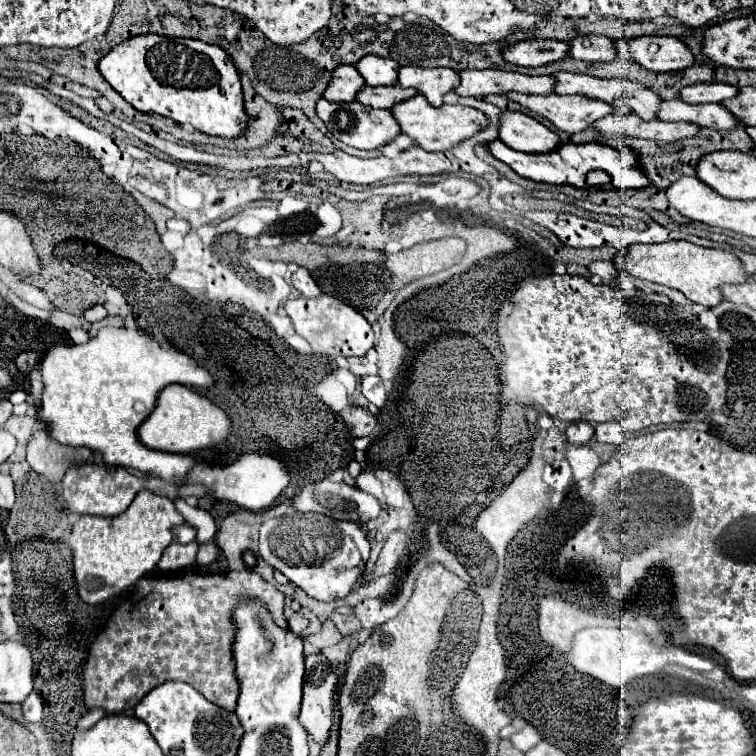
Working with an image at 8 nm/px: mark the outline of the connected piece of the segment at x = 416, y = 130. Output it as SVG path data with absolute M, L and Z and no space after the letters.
M416 95L412 99L394 105L392 113L402 127L402 133L416 139L416 143L426 151L448 151L488 127L488 117L482 111L472 107L462 107L462 105L432 107L424 95Z

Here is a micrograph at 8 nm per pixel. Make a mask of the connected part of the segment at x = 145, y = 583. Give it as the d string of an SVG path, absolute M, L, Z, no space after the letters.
M250 569L230 571L226 575L196 575L186 573L180 577L142 577L134 587L134 595L130 601L122 603L110 617L106 629L96 637L90 647L88 661L84 665L84 701L86 707L102 707L108 715L134 709L134 705L156 685L178 679L190 683L198 693L202 693L210 703L234 711L238 699L238 681L234 677L234 659L232 659L232 641L234 627L230 621L230 613L236 601L242 595L256 597L264 605L268 605L274 621L280 627L288 627L282 609L284 595L264 581L258 573Z

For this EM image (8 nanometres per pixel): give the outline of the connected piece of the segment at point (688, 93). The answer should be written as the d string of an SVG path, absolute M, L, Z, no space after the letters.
M696 83L680 91L680 99L686 103L722 103L736 97L738 89L726 83Z

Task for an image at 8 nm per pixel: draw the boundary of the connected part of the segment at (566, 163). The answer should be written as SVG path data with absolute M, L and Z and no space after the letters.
M502 141L490 143L488 149L496 159L500 159L508 167L512 167L518 175L532 179L532 181L540 181L540 183L572 185L572 187L588 189L588 183L586 183L588 173L606 171L610 175L610 183L608 183L610 189L644 189L644 187L652 185L652 181L648 181L648 177L644 177L644 169L640 167L638 155L632 153L632 149L612 149L602 143L584 143L584 145L564 143L562 147L558 147L552 153L522 153L522 151L510 149Z

